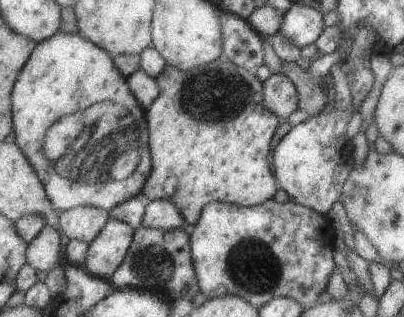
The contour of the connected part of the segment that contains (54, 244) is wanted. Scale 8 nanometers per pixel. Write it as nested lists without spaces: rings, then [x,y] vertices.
[[[44,224],[36,237],[26,244],[26,262],[35,270],[47,272],[63,263],[62,259],[59,259],[59,252],[61,252],[61,238],[57,230]]]

